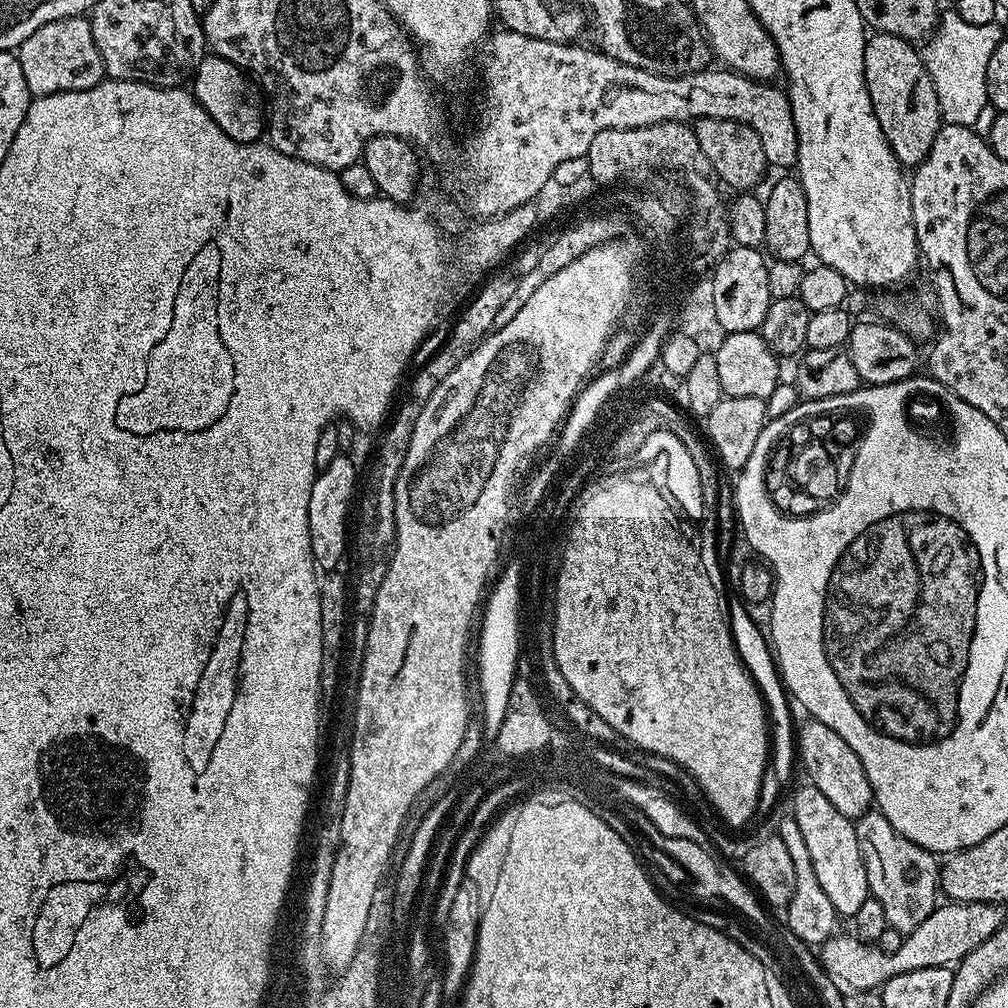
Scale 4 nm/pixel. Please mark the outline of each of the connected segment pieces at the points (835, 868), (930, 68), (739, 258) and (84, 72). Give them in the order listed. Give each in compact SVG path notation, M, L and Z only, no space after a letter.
M804 782L793 794L790 815L798 822L798 830L802 830L802 839L810 850L810 862L814 862L818 886L826 890L830 906L834 906L834 910L841 917L856 917L862 902L869 898L870 893L855 823L849 817L838 814L838 810L834 810L830 803L830 798L826 798L826 794L822 794L822 790L818 790L810 782Z
M955 9L941 13L936 30L923 45L921 63L931 76L935 93L938 94L941 121L950 125L973 127L987 109L986 69L1004 32L996 22L976 25L966 22Z
M729 248L725 256L717 262L711 274L714 284L714 309L718 314L723 331L755 332L759 329L762 318L773 298L768 285L768 264L760 248Z
M87 15L46 22L46 26L34 30L20 44L18 55L22 74L26 74L26 86L33 97L93 88L106 76L102 54L98 54L94 42L92 21Z

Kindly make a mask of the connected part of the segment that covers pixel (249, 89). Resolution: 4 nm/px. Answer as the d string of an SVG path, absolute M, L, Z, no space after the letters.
M215 54L205 55L191 77L190 91L206 114L210 114L210 118L222 126L224 133L240 144L257 143L265 135L266 104L261 89L253 83L249 73L234 62Z

